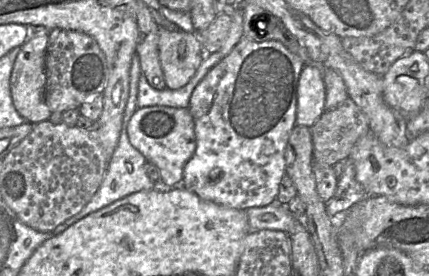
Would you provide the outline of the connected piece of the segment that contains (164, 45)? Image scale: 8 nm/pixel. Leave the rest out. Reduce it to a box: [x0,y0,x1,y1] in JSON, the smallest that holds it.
[158,27,205,90]

